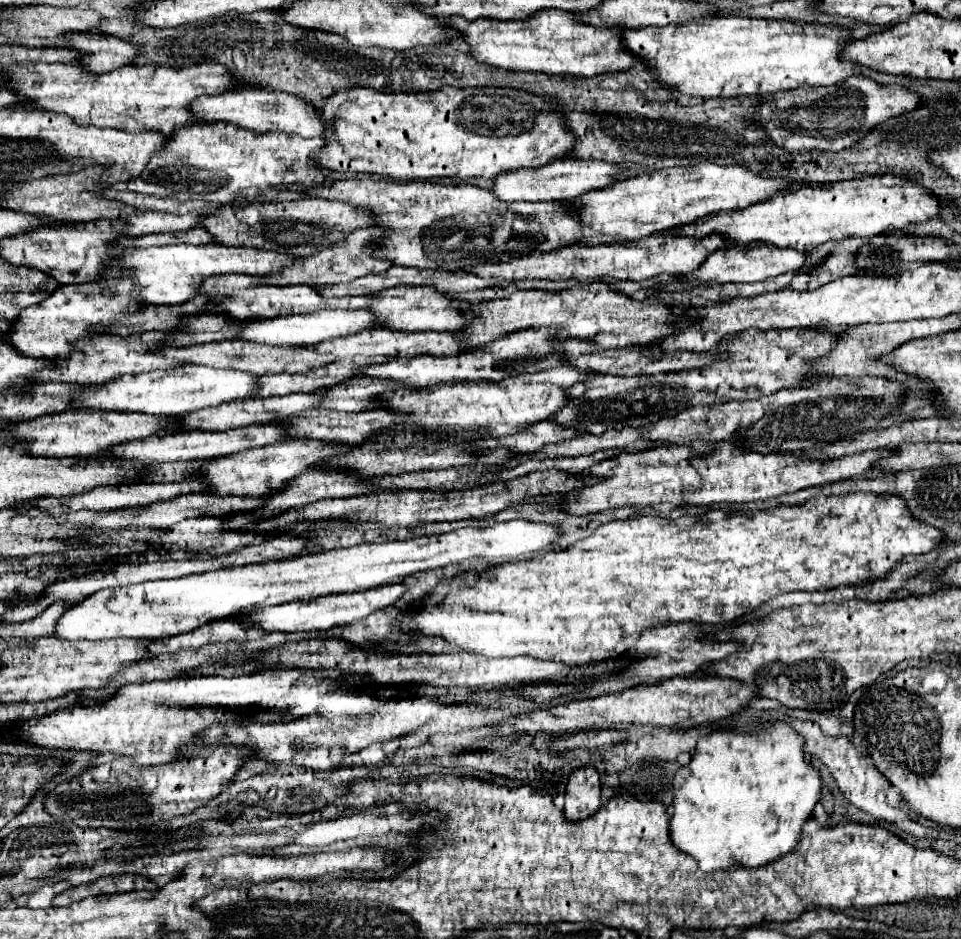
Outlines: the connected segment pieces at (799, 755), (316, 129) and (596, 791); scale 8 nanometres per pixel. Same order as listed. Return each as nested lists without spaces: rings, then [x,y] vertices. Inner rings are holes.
[[[785,721],[759,723],[749,735],[735,733],[733,729],[719,729],[701,737],[691,763],[681,767],[673,777],[671,843],[697,859],[699,867],[707,873],[731,865],[763,867],[789,853],[799,843],[801,827],[813,815],[813,807],[821,799],[821,779],[819,773],[805,763],[803,743],[805,739]]]
[[[237,87],[219,95],[203,95],[189,103],[189,113],[199,123],[231,123],[239,129],[249,129],[255,133],[271,133],[281,131],[287,135],[301,137],[323,137],[325,135],[325,119],[321,119],[315,105],[303,101],[297,95],[289,93],[271,93],[265,89],[253,87]]]
[[[579,767],[569,775],[565,791],[565,817],[585,819],[601,807],[601,781],[593,767]]]

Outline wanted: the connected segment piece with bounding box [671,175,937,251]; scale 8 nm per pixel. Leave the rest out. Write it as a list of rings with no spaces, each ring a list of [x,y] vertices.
[[[881,175],[835,183],[805,183],[793,193],[777,193],[771,199],[749,205],[745,209],[713,213],[697,221],[697,225],[689,223],[685,227],[671,229],[671,233],[695,239],[717,233],[727,245],[771,243],[779,249],[811,251],[829,239],[869,239],[877,233],[885,233],[885,229],[903,231],[909,223],[921,223],[933,217],[937,217],[937,201],[923,193],[921,187],[901,177]]]

